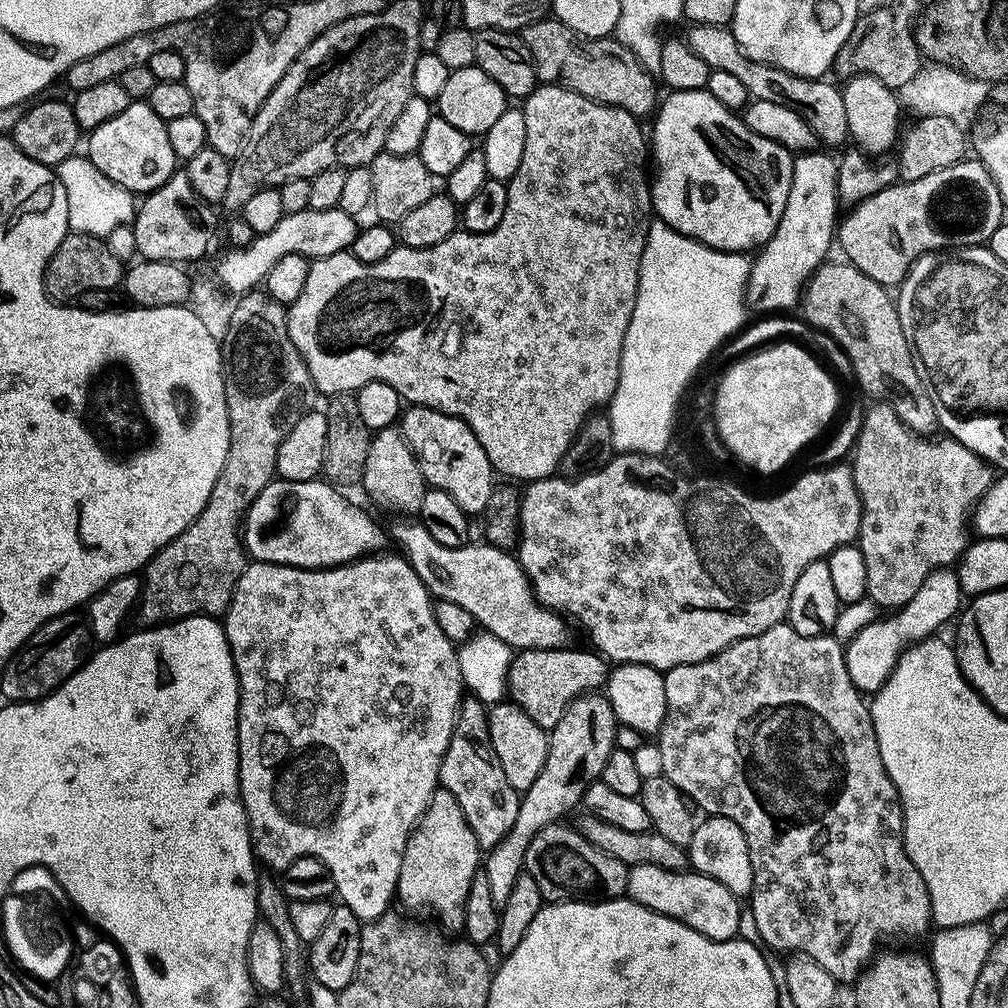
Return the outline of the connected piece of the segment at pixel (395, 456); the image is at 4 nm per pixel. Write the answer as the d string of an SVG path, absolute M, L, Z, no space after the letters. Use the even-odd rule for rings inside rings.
M393 426L373 435L370 455L366 457L362 488L368 491L369 498L378 507L385 508L388 512L419 514L422 510L424 495L430 489L424 482L424 475L420 469L418 458L410 450L404 433L399 427Z

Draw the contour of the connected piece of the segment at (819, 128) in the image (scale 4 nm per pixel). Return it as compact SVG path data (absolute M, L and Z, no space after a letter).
M692 26L687 29L686 43L692 52L712 72L730 74L742 81L746 86L749 97L753 101L774 102L774 106L786 106L794 110L812 128L817 141L829 149L843 149L844 143L849 143L848 123L846 122L846 102L844 93L839 87L831 84L831 79L821 78L811 80L802 78L796 74L790 74L781 68L775 68L772 64L763 64L757 60L751 60L744 52L744 47L736 41L736 35L731 28L719 28L718 26Z

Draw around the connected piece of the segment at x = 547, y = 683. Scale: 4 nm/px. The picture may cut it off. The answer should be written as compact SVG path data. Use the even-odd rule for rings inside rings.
M572 646L565 648L535 648L520 652L512 661L508 675L511 703L534 718L538 727L551 730L562 722L566 710L581 696L596 694L607 685L609 665L595 651L575 652Z

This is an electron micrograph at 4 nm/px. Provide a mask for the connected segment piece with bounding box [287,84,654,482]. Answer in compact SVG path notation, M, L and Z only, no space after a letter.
M544 84L537 87L536 91L527 100L523 101L522 111L526 118L526 154L522 158L522 166L518 166L516 177L513 180L507 181L508 201L506 202L506 218L502 218L502 226L498 226L498 230L494 230L490 234L478 234L477 236L473 236L471 232L460 230L457 231L456 235L446 238L446 242L442 242L433 248L406 248L400 246L397 247L395 252L390 254L390 258L386 258L377 264L358 262L358 258L354 258L351 251L339 252L325 260L317 260L309 267L308 277L306 278L306 290L302 290L302 298L298 298L298 302L291 304L287 309L287 313L290 338L294 342L298 354L302 354L302 358L310 370L310 378L321 397L324 395L324 398L331 398L341 396L347 392L355 394L371 384L389 384L394 390L398 390L401 401L407 402L409 405L417 408L438 410L442 414L453 416L462 422L466 422L466 426L470 426L470 430L474 430L478 442L482 442L482 450L486 450L486 458L490 458L493 469L499 475L501 472L502 475L509 476L512 480L531 482L533 480L547 480L557 475L560 463L562 463L565 454L570 450L577 436L584 428L584 424L595 413L607 409L616 396L616 391L620 385L620 367L624 357L626 334L630 330L630 322L634 318L634 310L636 309L638 294L640 293L642 258L648 245L648 225L653 219L654 209L652 207L652 184L650 183L650 144L649 141L648 144L644 141L644 132L640 129L641 121L637 117L632 116L621 108L611 108L605 104L594 102L590 98L582 98L582 94L574 94L558 84Z

